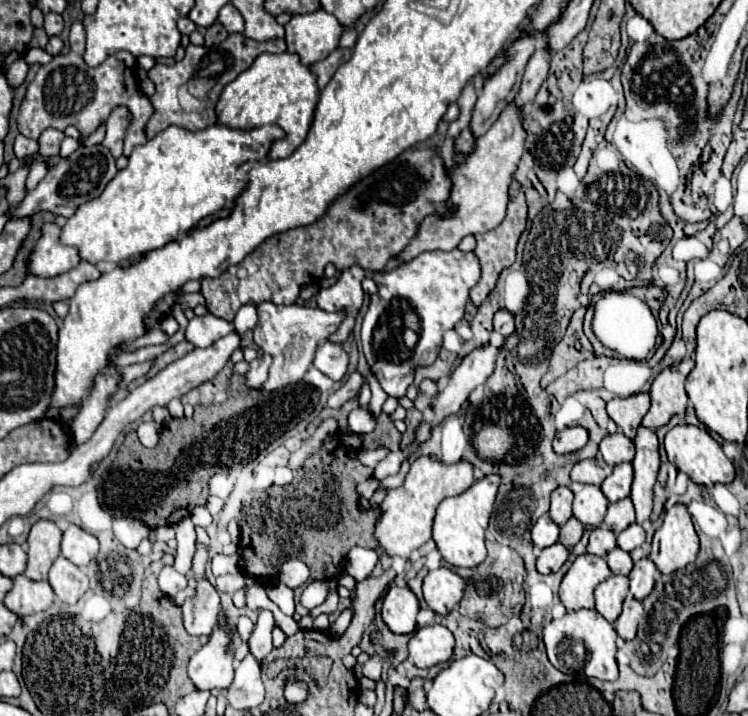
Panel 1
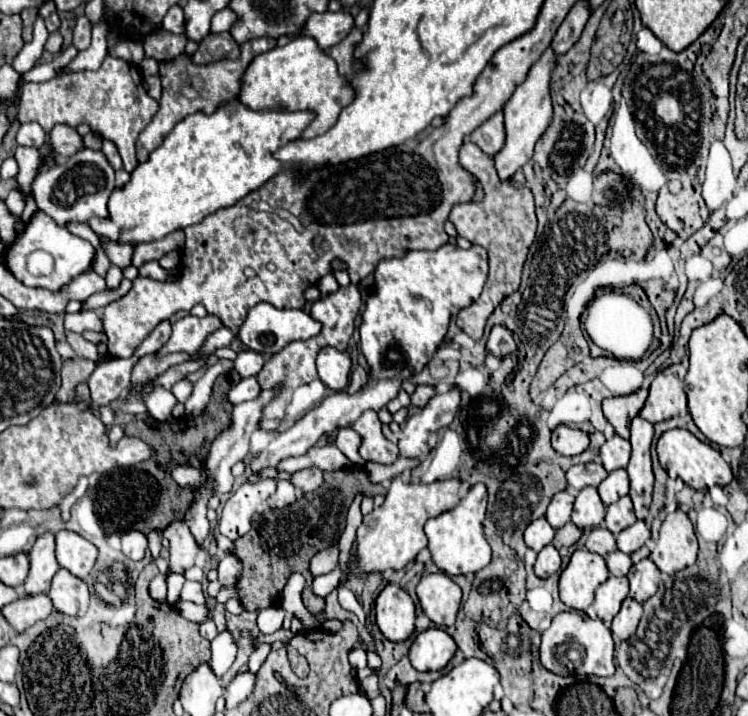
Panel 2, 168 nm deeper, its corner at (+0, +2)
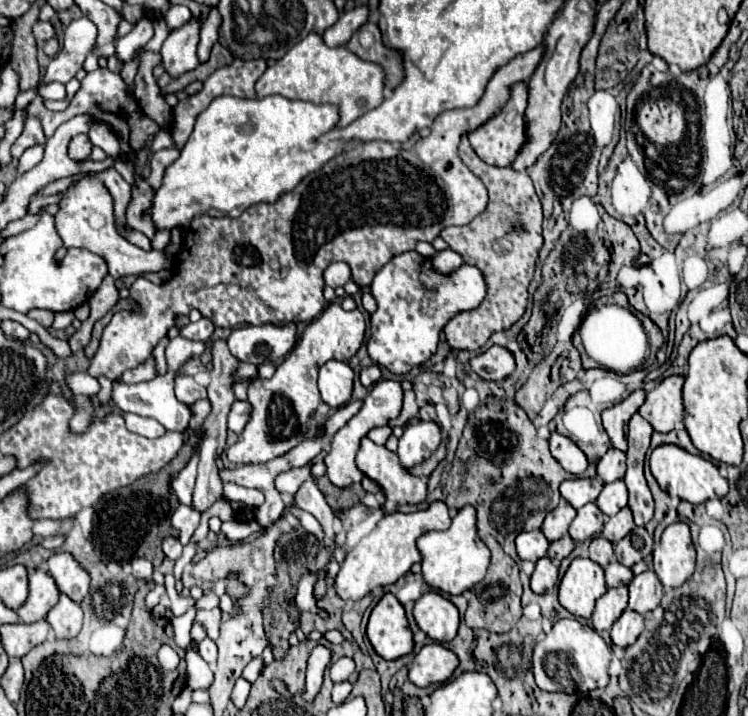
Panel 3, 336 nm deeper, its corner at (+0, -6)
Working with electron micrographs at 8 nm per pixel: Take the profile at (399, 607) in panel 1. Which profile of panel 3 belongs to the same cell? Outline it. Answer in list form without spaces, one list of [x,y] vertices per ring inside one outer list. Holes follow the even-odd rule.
[[[386,593],[372,609],[366,635],[374,651],[390,661],[412,653],[414,647],[404,607],[392,593]]]

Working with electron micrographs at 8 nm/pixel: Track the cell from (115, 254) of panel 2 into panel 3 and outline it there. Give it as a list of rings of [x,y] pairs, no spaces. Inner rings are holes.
[[[98,177],[82,179],[78,185],[62,193],[60,213],[56,215],[56,225],[60,237],[66,247],[84,247],[96,255],[102,255],[108,261],[108,271],[114,279],[124,275],[142,275],[142,273],[158,273],[172,267],[172,257],[164,251],[142,251],[140,247],[122,239],[114,227],[112,215],[112,197]]]

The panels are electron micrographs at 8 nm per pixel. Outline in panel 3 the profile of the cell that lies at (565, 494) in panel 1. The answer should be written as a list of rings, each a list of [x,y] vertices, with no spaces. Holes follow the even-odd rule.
[[[562,499],[560,505],[546,515],[546,519],[542,523],[542,533],[546,535],[548,541],[556,541],[568,533],[568,527],[574,517],[576,517],[576,509]]]

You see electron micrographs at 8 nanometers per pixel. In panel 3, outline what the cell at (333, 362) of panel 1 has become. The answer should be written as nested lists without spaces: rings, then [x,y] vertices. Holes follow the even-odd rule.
[[[340,361],[324,363],[320,367],[320,377],[318,377],[318,389],[322,401],[334,409],[346,405],[352,395],[352,379],[354,373],[346,363]]]

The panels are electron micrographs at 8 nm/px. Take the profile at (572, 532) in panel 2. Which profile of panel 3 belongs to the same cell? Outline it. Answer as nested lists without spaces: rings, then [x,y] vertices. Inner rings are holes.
[[[564,535],[562,539],[558,539],[558,541],[552,541],[552,543],[550,543],[548,557],[552,559],[552,563],[554,563],[554,565],[560,565],[560,561],[572,553],[574,545],[576,545],[576,543],[572,541],[572,537],[570,537],[570,535]]]

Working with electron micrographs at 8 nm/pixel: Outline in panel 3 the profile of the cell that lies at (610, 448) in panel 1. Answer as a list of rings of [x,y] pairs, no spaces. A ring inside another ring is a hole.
[[[610,447],[608,453],[598,461],[596,471],[604,483],[612,483],[616,479],[622,479],[622,475],[626,473],[626,455],[622,451]]]

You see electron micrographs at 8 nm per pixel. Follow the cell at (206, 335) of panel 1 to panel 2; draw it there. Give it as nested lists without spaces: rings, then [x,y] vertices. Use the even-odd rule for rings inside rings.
[[[188,315],[186,319],[180,319],[172,325],[172,337],[158,351],[158,357],[166,357],[174,351],[186,351],[192,355],[200,349],[200,345],[206,341],[206,337],[212,335],[220,327],[222,327],[222,321],[214,315],[206,315],[202,319]]]

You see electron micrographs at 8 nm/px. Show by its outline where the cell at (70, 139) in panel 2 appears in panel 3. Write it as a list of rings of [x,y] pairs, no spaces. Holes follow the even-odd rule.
[[[84,133],[84,135],[76,135],[72,141],[70,141],[70,159],[88,159],[92,153],[92,141],[90,137]]]

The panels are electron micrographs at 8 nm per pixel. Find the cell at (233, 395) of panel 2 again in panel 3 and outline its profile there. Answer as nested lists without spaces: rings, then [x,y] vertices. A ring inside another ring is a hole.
[[[236,401],[232,405],[232,411],[228,415],[228,431],[240,435],[250,419],[250,403],[248,401]]]

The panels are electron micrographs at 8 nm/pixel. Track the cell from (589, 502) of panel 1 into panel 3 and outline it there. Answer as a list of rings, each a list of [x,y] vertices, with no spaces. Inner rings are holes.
[[[586,503],[584,507],[578,509],[578,515],[572,521],[568,533],[576,543],[582,543],[586,539],[600,535],[602,523],[604,523],[604,513],[596,507],[596,503]]]

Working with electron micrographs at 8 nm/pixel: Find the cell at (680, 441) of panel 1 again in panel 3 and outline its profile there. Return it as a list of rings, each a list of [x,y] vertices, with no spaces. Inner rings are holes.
[[[660,445],[650,455],[650,471],[658,481],[660,489],[672,497],[700,505],[708,499],[722,499],[728,493],[728,481],[718,473],[718,467],[700,455],[692,455],[676,445]]]

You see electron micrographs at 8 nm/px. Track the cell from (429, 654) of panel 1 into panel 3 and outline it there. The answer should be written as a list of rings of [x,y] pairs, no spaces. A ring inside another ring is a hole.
[[[430,643],[420,649],[410,667],[410,681],[418,687],[444,683],[458,667],[458,657],[440,643]]]

